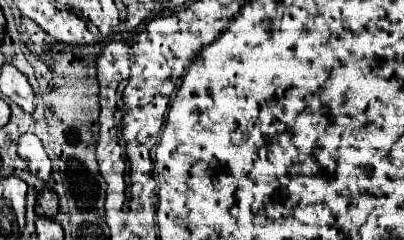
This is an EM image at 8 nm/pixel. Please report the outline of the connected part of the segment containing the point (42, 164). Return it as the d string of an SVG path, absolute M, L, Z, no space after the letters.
M32 133L22 135L18 141L18 155L28 163L30 173L42 181L48 181L52 177L52 165L50 159L40 143L40 139Z

